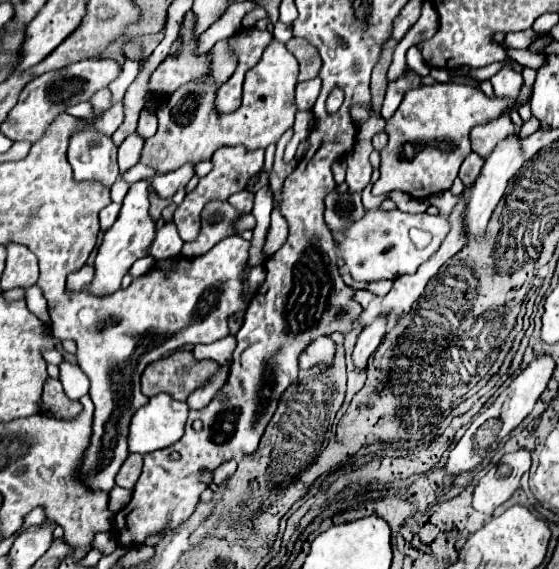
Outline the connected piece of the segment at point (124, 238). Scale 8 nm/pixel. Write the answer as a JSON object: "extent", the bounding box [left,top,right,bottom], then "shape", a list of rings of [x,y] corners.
{"extent":[87,180,155,296],"shape":[[[137,180],[129,186],[129,192],[123,200],[123,208],[119,212],[119,218],[115,224],[105,232],[103,242],[99,246],[99,254],[95,258],[95,278],[87,292],[95,296],[105,296],[121,288],[123,276],[129,272],[131,264],[137,258],[143,258],[155,238],[155,222],[149,216],[149,182]]]}

